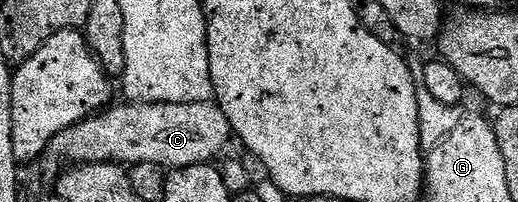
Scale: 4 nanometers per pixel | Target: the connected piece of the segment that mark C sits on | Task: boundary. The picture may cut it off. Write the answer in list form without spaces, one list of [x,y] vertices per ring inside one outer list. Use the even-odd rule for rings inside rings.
[[[211,101],[205,103],[134,103],[112,104],[110,107],[78,121],[51,140],[49,157],[68,161],[68,166],[92,165],[113,161],[130,167],[137,163],[157,163],[164,170],[184,169],[190,165],[206,165],[233,141],[229,119]]]

